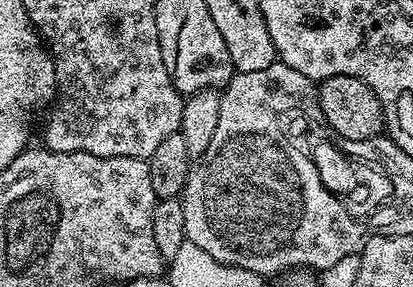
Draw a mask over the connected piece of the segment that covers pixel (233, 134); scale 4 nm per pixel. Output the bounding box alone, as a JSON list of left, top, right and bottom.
[182,62,356,271]

